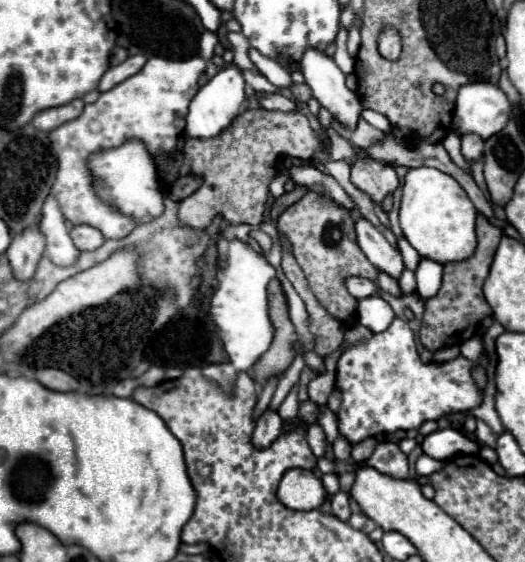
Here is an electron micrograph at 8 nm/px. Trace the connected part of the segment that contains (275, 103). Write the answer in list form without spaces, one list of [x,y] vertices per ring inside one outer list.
[[[271,93],[271,95],[265,95],[261,99],[261,105],[265,109],[273,109],[273,111],[285,111],[285,113],[291,113],[291,111],[299,111],[297,109],[297,103],[281,93]]]

